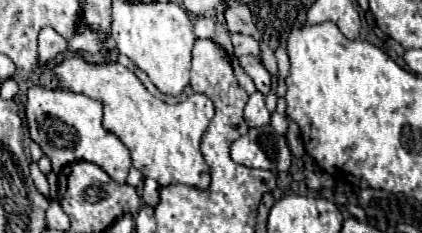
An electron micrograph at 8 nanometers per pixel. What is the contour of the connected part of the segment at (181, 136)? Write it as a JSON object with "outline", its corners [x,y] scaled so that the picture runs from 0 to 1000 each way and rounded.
{"outline":[[[175,232],[152,249],[128,292],[142,369],[194,395],[246,446],[246,549],[275,575],[308,644],[313,704],[379,798],[436,790],[493,815],[498,721],[474,652],[479,575],[507,498],[507,446],[483,403],[455,403],[427,446],[393,446],[365,421],[327,326],[289,275],[209,275],[194,240]]]}

